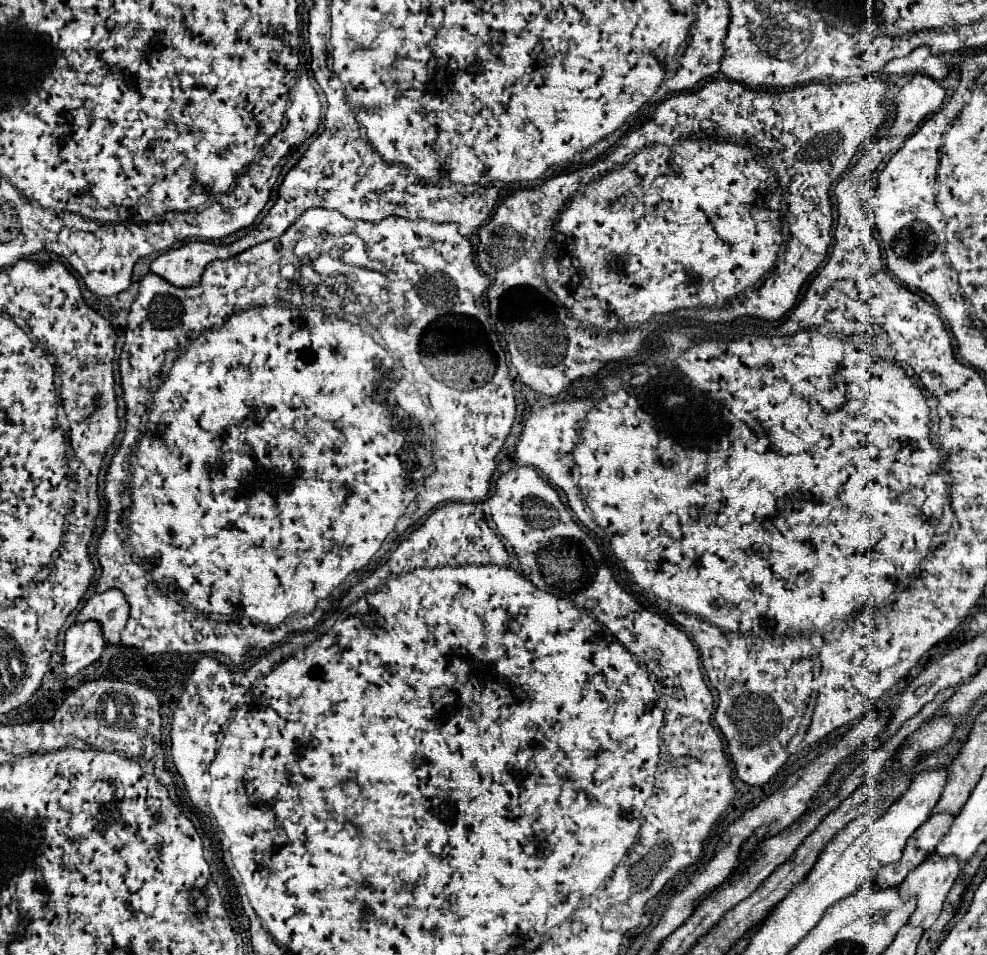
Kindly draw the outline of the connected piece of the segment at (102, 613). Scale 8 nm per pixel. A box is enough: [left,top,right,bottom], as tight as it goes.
[77,588,127,644]

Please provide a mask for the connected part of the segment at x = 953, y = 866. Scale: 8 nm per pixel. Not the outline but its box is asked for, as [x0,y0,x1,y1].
[899,852,961,928]

